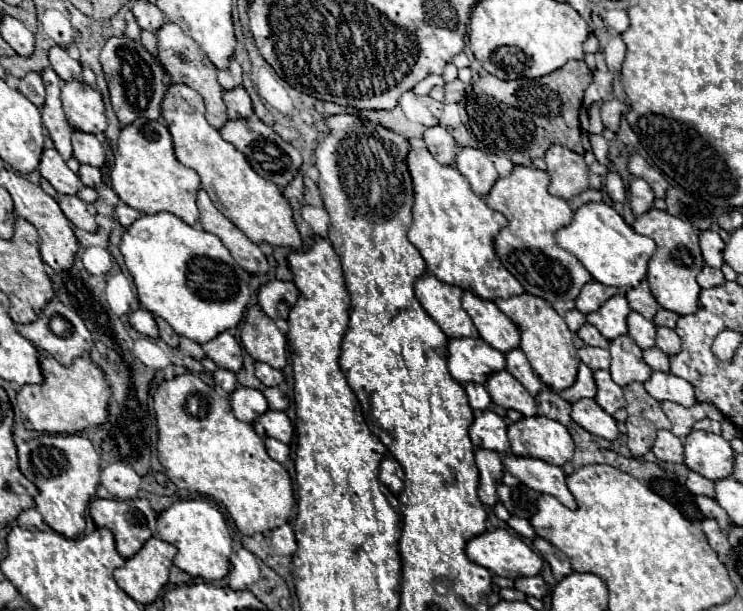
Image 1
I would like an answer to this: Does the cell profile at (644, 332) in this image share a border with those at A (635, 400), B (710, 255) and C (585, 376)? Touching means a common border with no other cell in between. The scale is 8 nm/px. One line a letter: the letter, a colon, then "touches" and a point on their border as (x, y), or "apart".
A: apart
B: apart
C: apart

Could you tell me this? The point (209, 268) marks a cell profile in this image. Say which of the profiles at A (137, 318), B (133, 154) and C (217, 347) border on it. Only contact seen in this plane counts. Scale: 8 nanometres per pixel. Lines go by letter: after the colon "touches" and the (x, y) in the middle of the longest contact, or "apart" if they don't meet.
A: touches (147, 310)
B: touches (166, 212)
C: touches (215, 336)

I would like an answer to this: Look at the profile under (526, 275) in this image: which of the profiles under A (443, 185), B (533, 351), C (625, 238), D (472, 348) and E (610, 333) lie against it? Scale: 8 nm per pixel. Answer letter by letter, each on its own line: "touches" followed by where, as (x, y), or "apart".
A: touches (494, 244)
B: touches (538, 296)
C: touches (570, 252)
D: apart
E: apart

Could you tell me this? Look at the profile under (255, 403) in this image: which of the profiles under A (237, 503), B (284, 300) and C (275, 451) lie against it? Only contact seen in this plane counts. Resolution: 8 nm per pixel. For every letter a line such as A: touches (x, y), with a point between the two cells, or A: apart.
A: touches (234, 413)
B: apart
C: apart

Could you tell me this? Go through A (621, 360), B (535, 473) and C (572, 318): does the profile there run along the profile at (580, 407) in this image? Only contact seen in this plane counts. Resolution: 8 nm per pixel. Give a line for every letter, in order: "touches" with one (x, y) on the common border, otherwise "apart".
A: apart
B: apart
C: apart

